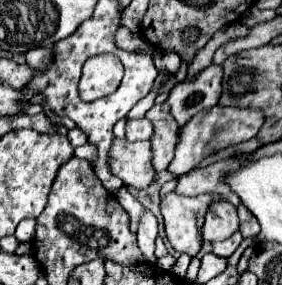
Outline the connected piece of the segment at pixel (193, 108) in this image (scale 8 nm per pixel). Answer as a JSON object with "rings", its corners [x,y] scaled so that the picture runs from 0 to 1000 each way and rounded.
{"rings":[[[770,225],[734,232],[699,253],[684,274],[663,274],[621,295],[592,337],[606,400],[628,421],[635,449],[699,393],[755,379],[784,337],[784,274],[791,239]]]}

